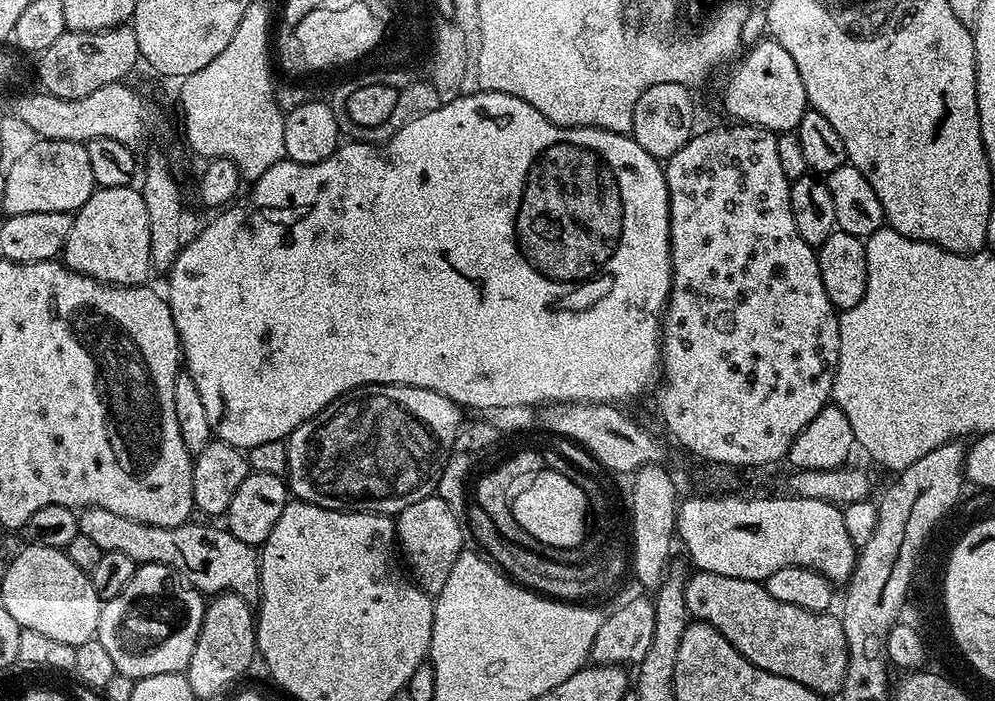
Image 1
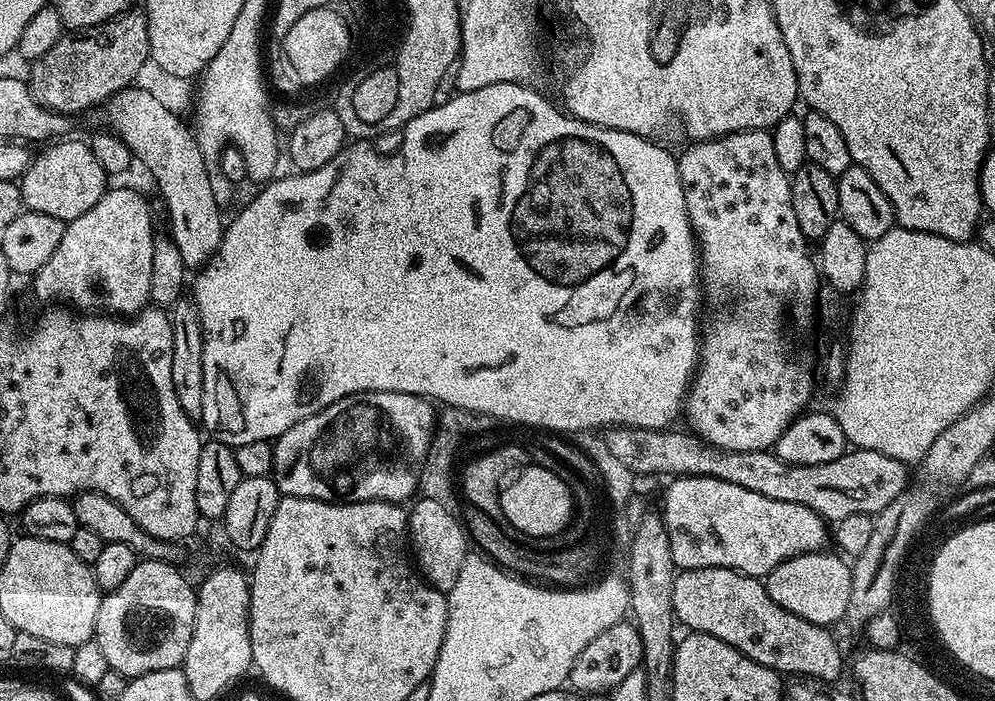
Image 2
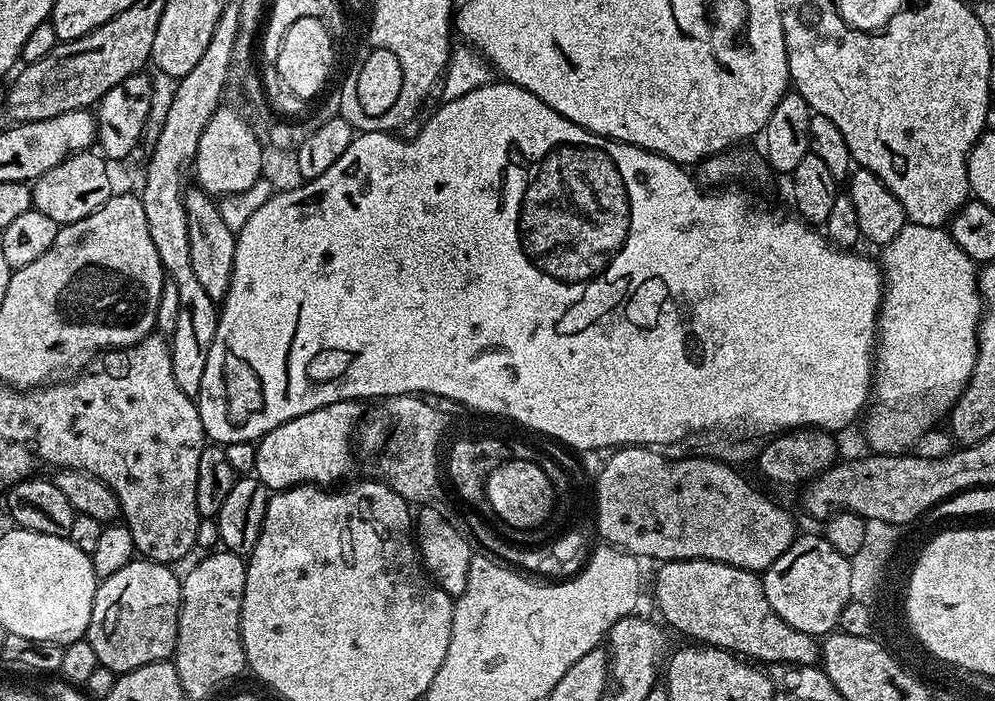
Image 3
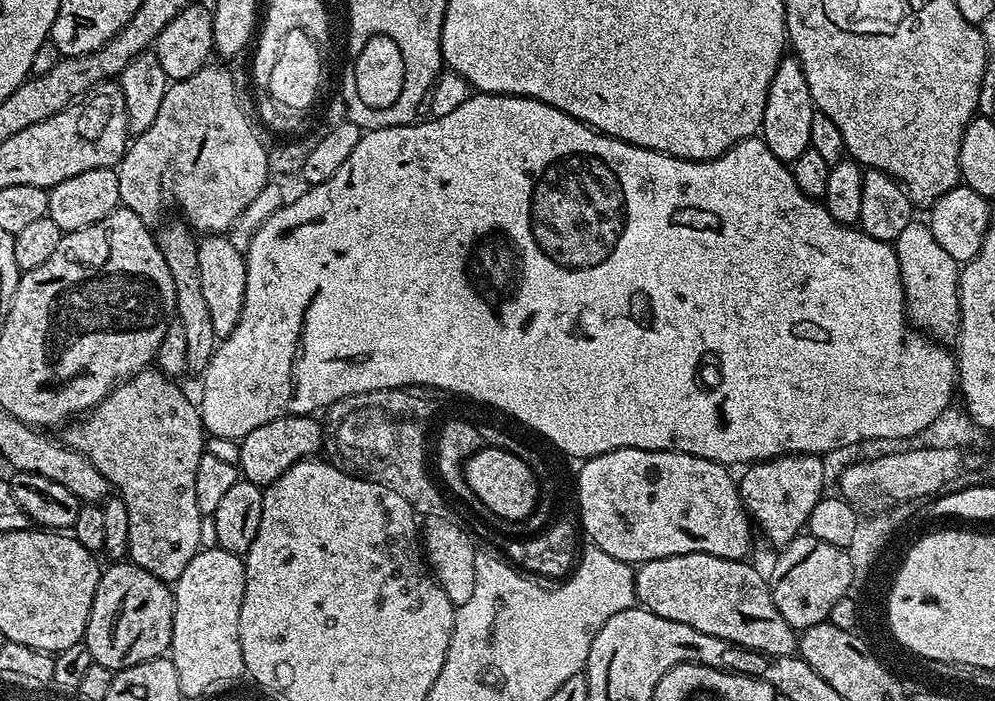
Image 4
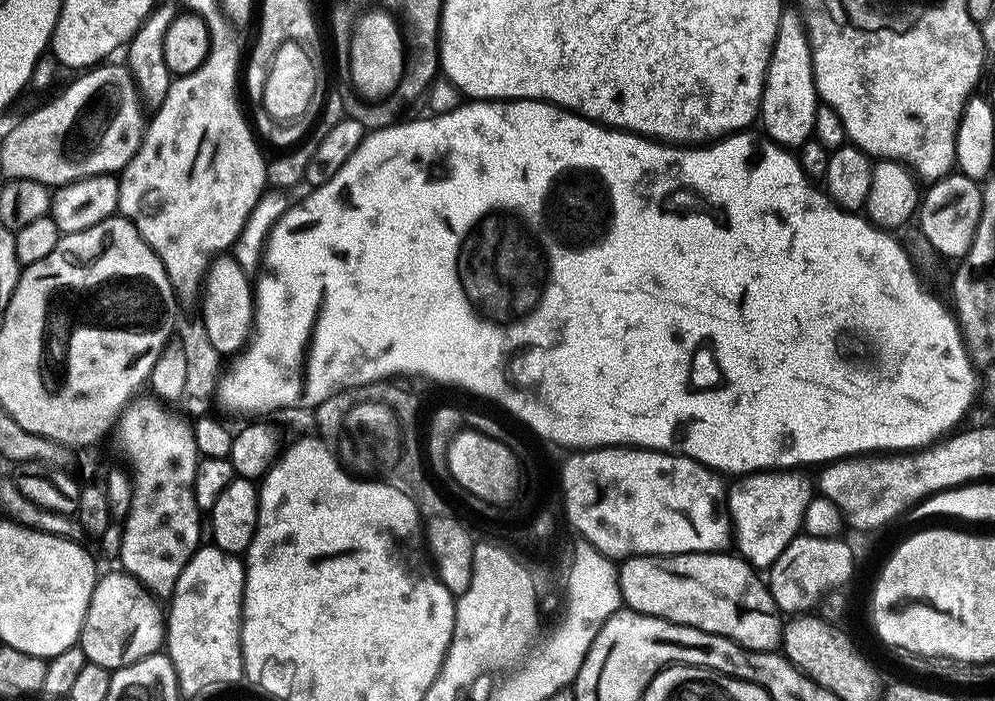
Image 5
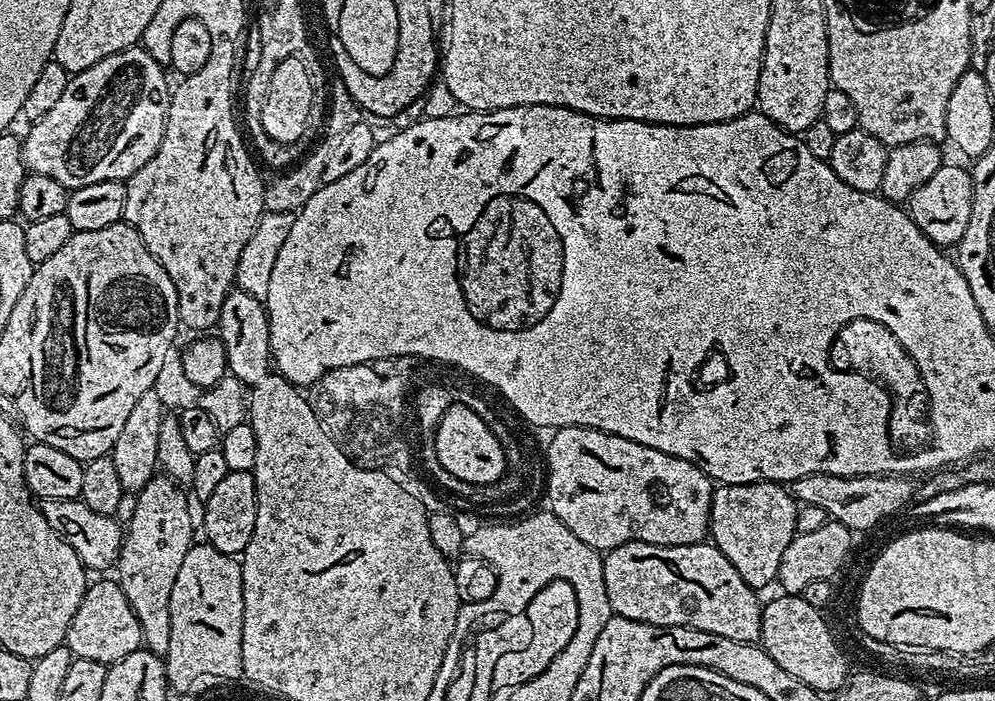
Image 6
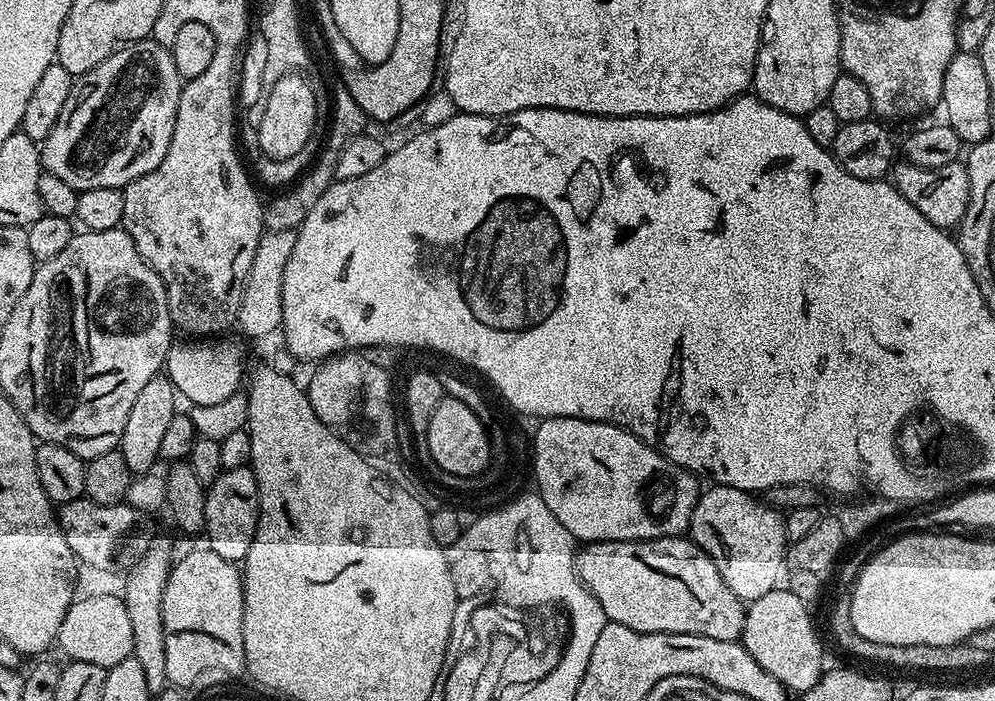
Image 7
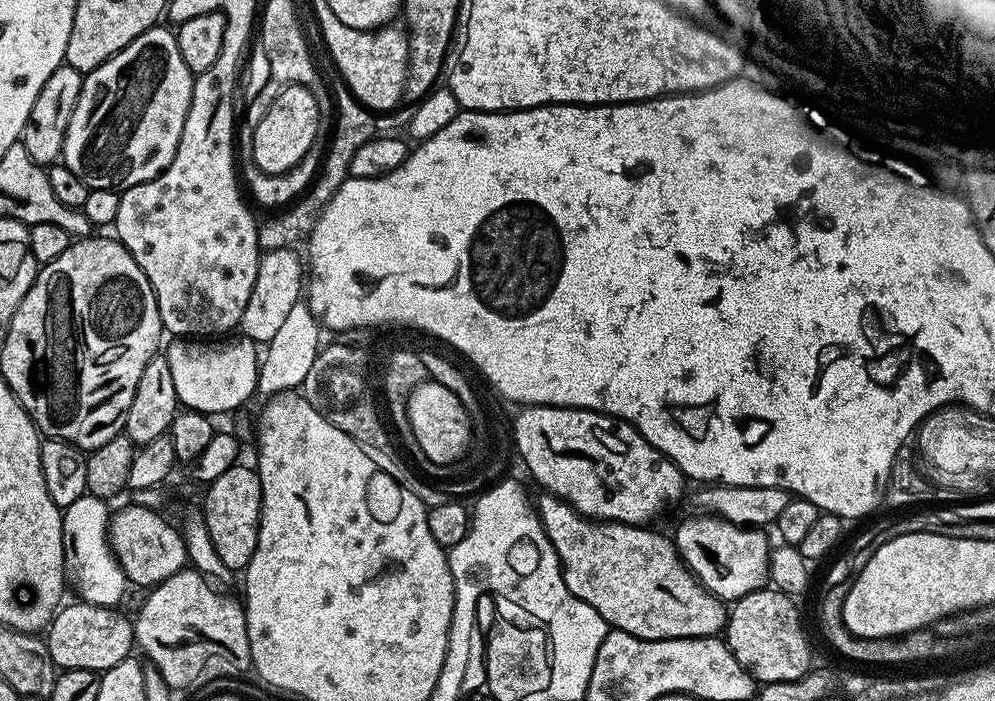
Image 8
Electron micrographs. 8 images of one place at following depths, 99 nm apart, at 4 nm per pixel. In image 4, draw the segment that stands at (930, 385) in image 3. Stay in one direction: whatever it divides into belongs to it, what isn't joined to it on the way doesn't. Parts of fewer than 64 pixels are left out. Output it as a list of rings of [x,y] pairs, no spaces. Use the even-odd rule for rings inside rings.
[[[924,222],[908,224],[906,230],[898,234],[894,247],[900,267],[900,281],[904,287],[907,319],[929,337],[955,337],[960,326],[958,261],[938,246],[938,238],[934,238],[931,228]]]

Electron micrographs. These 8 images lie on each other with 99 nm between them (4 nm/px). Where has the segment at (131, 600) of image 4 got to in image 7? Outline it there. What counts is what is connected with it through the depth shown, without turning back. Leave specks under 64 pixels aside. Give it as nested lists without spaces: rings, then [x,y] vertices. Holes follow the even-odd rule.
[[[119,595],[84,596],[81,600],[80,597],[73,599],[66,618],[62,618],[58,648],[72,660],[94,662],[109,669],[132,656],[133,638],[134,630],[130,630],[130,614],[126,614],[126,606]]]

